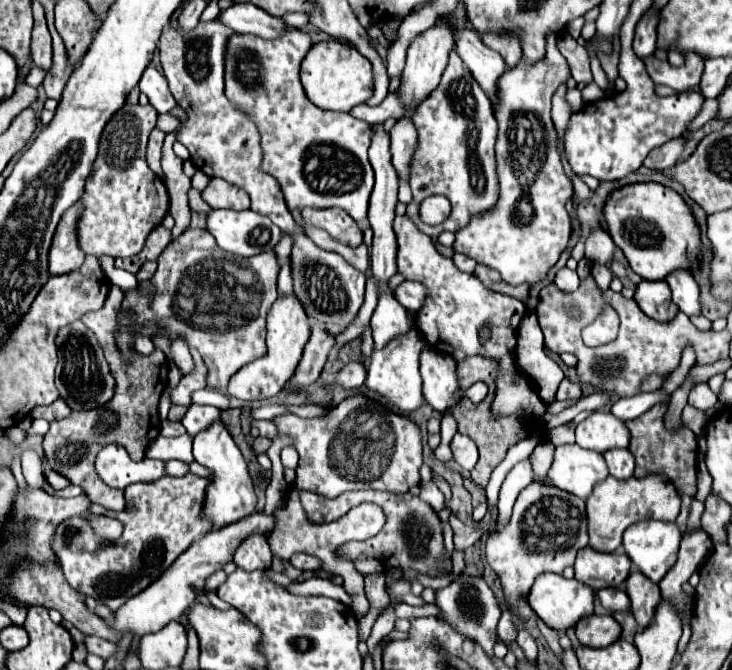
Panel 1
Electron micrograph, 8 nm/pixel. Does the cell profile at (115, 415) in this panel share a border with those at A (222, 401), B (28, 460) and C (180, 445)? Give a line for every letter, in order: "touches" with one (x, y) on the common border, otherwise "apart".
A: apart
B: touches (43, 461)
C: touches (150, 444)

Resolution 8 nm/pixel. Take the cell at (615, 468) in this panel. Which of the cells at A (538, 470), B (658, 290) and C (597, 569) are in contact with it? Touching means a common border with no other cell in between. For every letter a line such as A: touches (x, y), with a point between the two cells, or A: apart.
A: apart
B: apart
C: apart

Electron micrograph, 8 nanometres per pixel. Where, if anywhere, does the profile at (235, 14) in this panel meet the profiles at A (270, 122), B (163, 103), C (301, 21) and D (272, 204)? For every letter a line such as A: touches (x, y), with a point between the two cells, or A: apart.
A: touches (262, 37)
B: apart
C: touches (285, 22)
D: touches (226, 25)

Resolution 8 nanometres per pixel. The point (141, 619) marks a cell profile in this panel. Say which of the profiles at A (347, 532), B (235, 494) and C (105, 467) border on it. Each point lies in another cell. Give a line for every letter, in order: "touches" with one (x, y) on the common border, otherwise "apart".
A: touches (275, 521)
B: touches (233, 521)
C: apart

